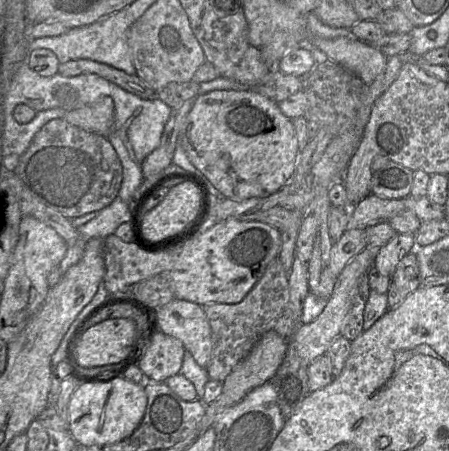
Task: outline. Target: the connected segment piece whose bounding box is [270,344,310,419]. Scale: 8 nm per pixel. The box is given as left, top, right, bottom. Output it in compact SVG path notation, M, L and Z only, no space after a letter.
M288 344L286 356L270 381L276 389L278 405L285 419L291 416L310 394L309 364Z

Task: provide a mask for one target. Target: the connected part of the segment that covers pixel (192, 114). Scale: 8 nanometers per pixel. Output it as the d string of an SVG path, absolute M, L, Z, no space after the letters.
M215 90L206 94L200 94L194 99L194 104L187 115L178 136L178 143L184 149L190 162L203 174L214 186L220 197L234 201L242 201L250 198L265 198L281 190L291 179L299 158L300 148L296 137L292 120L286 117L280 110L278 103L259 94L255 90Z

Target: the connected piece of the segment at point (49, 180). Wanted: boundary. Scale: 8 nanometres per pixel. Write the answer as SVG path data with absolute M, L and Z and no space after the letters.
M59 118L50 120L34 136L14 172L39 201L70 219L107 207L118 197L123 181L121 160L106 137L83 130Z

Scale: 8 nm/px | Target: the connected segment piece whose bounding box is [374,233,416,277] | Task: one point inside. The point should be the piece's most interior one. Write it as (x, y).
(388, 257)

